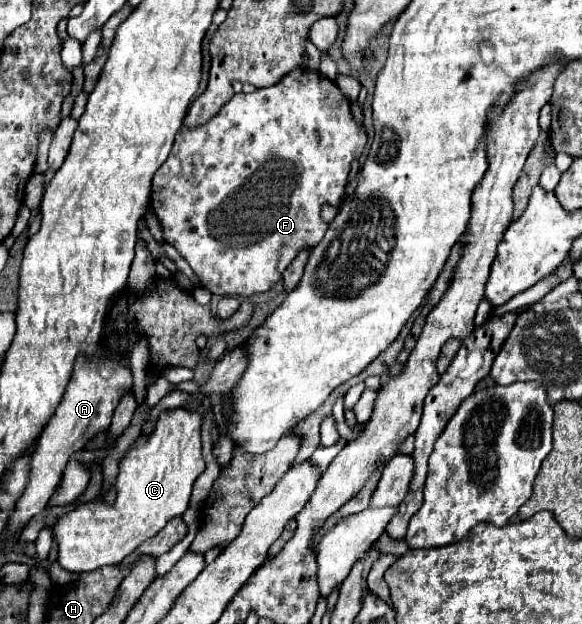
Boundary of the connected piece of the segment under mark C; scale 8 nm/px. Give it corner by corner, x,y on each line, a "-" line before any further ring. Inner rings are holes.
185,407
165,409
153,431
141,433
127,449
127,455
121,457
119,475
115,479
115,501
107,503
103,497
95,497
57,519
53,527
57,563
69,573
117,565
123,557
133,553
137,545
161,531
169,519
183,515
193,483
205,469
199,433
201,415
197,411

